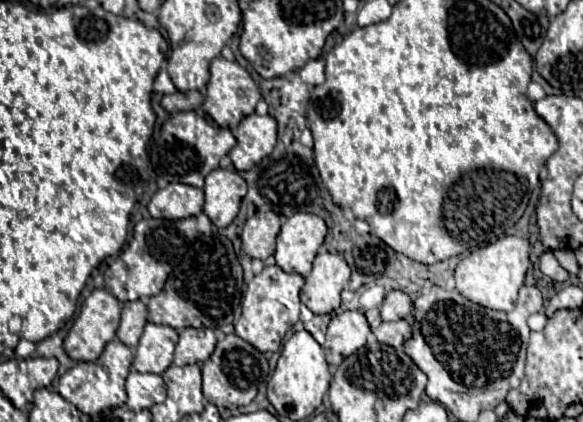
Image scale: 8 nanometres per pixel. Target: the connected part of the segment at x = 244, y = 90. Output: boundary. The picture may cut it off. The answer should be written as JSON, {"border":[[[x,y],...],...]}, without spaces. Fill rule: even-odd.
{"border":[[[223,56],[215,58],[211,62],[211,80],[207,84],[207,94],[205,94],[205,102],[203,102],[203,110],[213,118],[215,124],[219,124],[221,128],[229,128],[235,130],[235,126],[249,114],[255,112],[257,102],[261,100],[261,88],[255,84],[255,80],[251,78],[251,74],[239,66],[237,62],[229,62]]]}

